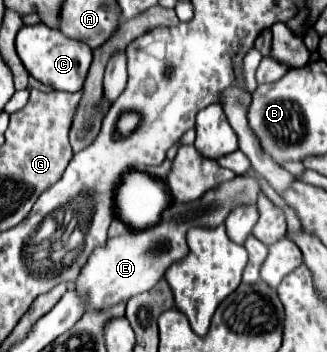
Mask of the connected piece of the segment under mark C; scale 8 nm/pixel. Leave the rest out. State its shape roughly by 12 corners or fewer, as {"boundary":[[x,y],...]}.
{"boundary":[[46,24],[16,52],[36,80],[78,92],[92,50]]}

